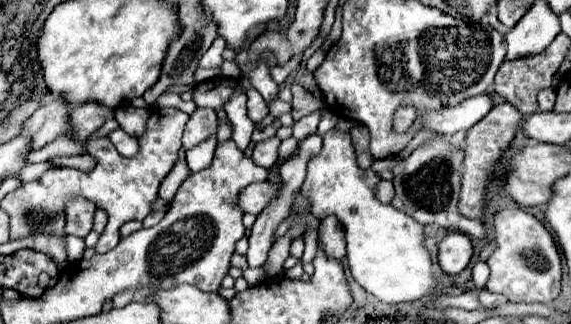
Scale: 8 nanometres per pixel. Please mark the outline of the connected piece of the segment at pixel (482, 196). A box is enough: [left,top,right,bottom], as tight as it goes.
[459,103,523,223]

